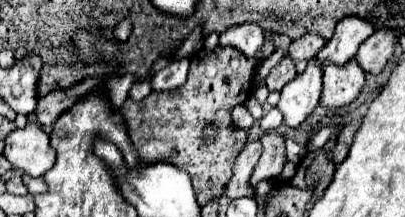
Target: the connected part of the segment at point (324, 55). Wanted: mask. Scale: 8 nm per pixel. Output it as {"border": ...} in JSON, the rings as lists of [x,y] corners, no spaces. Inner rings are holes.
{"border":[[[345,17],[341,19],[341,23],[337,23],[335,35],[331,37],[331,41],[327,41],[327,45],[315,55],[315,59],[319,63],[333,63],[333,65],[345,65],[349,59],[355,57],[359,45],[373,35],[375,27],[369,27],[369,23],[365,23],[365,19],[353,19],[353,17]]]}

